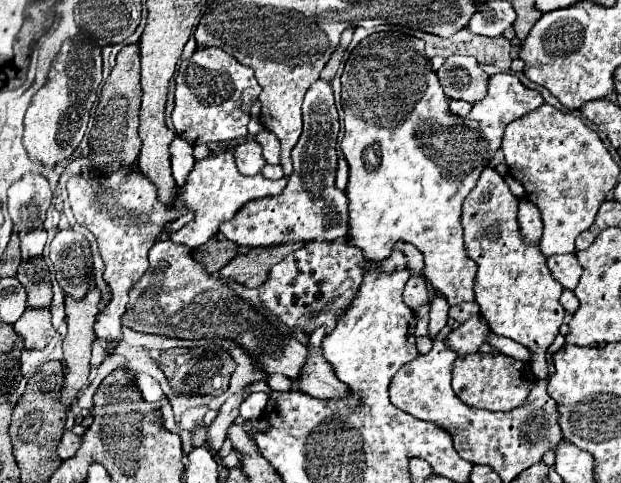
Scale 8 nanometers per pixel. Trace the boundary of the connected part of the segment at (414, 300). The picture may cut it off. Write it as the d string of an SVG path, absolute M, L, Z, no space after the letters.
M411 275L411 279L409 279L407 285L405 285L405 291L403 291L403 301L405 301L411 309L419 309L421 305L429 303L425 279L423 279L421 275Z

